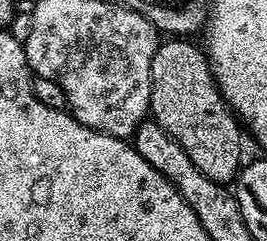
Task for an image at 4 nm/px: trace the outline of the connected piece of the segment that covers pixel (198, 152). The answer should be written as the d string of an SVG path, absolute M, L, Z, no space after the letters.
M169 37L158 46L155 57L151 61L151 93L149 94L149 110L151 112L152 122L159 124L168 135L175 137L175 141L179 141L179 145L183 145L183 153L187 153L187 157L191 157L191 162L195 164L195 169L199 169L199 173L203 173L203 177L207 177L211 181L222 185L229 185L236 180L237 172L243 166L243 158L241 159L241 131L243 135L243 127L236 115L233 114L232 107L226 103L225 98L221 95L221 90L217 88L217 82L213 80L213 70L209 67L209 61L200 46L197 47L185 37Z

